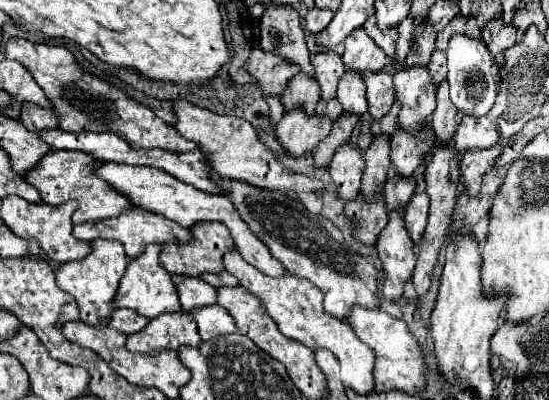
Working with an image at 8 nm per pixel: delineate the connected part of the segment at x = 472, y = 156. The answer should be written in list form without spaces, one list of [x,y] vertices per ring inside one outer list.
[[[494,144],[492,148],[486,150],[466,150],[462,154],[462,166],[460,166],[462,188],[466,188],[472,196],[478,194],[482,176],[494,166],[500,154],[502,154],[502,144]]]

